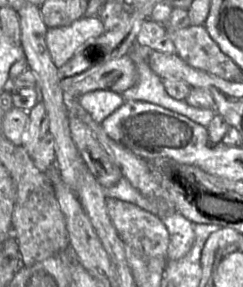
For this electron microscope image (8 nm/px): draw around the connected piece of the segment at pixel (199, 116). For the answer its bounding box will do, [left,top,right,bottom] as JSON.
[121,45,215,128]

